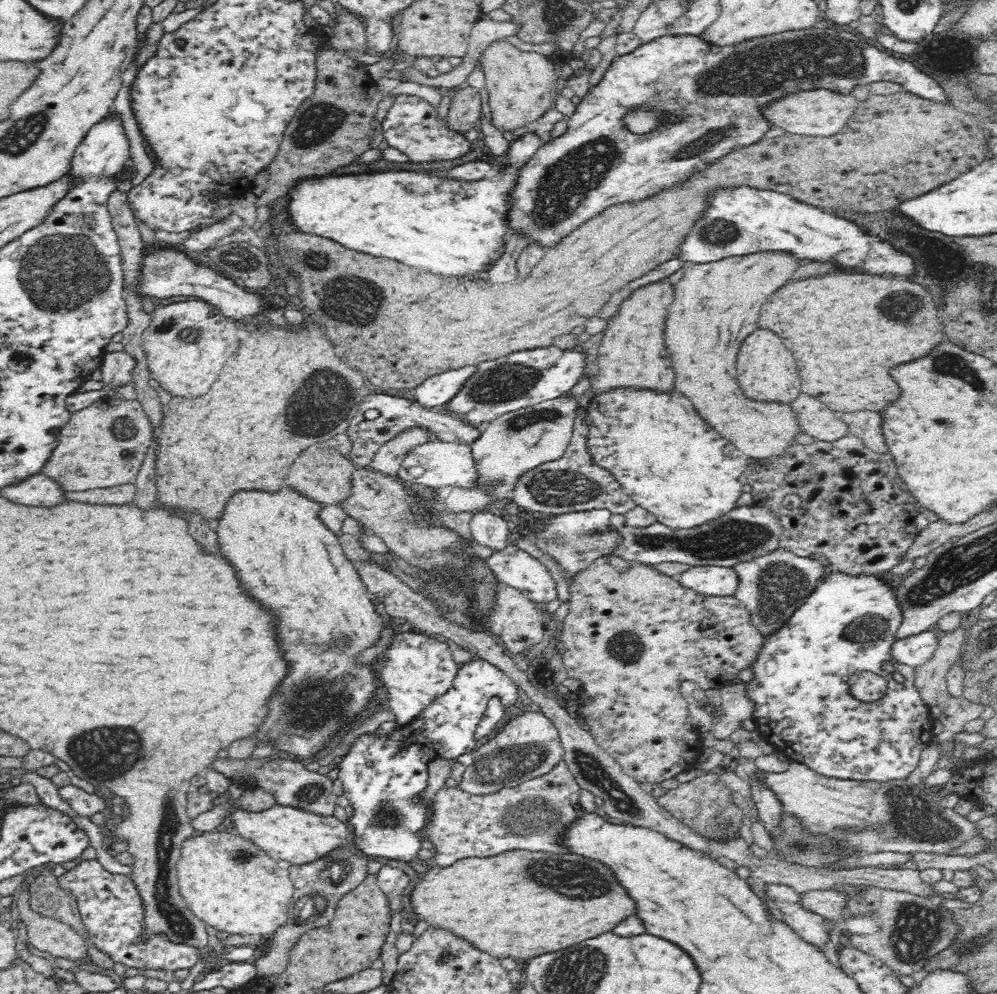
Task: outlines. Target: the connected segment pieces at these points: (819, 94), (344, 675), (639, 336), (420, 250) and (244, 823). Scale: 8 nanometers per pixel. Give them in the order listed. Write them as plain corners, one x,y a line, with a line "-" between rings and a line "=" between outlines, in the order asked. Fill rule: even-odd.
812,88
812,90
798,90
792,94
786,94
770,104
766,104
760,114
764,116
764,120
770,126
778,126
784,130
790,130
792,134
802,134
802,136
832,136
836,134
844,122
848,120
848,116
852,114
852,110
856,108
856,100
851,94
842,94
840,92
832,92
827,88
=
284,485
278,489
278,492
268,492
268,490
238,490
232,494
232,498
228,498
228,504
224,506
222,510
222,516
218,518
218,542
220,542
220,548
224,552
224,556
228,556
228,560
232,560
232,564
236,564
236,570
240,572
240,578
246,580
244,586
248,588
248,592
252,592
252,596
258,596
258,600
262,600
266,606
278,610
276,614
280,616
280,636
282,636
282,642
284,642
284,648
286,648
286,656
288,660
292,662
292,674
288,676
288,680
284,682
284,688
282,688
282,694
278,700
272,702
272,710
270,710
270,718
268,722
264,722
264,725
256,733
256,737
260,739
260,742
274,742
274,747
278,750
285,751
295,755
299,760
307,759
315,754
319,753
327,742
332,738
332,734
336,734
340,729
344,729
347,725
354,727
354,722
360,717
367,704
376,700
377,690
380,687
378,677
374,673
372,666
356,666
356,662
352,662
352,658
355,660
355,656
363,648
369,647
373,642
376,642
379,638
381,628
385,626
384,619
375,611
375,604
373,603
373,595
368,594
367,588
363,584
360,575
356,571
356,566
344,554
342,546
338,541
339,534
332,532
329,529
320,512
323,511
325,504
318,502
300,491
296,490
290,485
-
342,634
348,634
350,638
350,646
342,646
342,642
348,642
344,638
338,638
=
662,281
638,288
622,302
620,312
608,319
603,342
598,348
598,372
592,378
591,389
595,396
604,392
632,388
670,394
674,390
674,368
670,356
660,352
664,348
664,326
668,308
673,303
673,285
=
521,132
516,140
511,142
511,146
508,148
508,158
506,162
502,162
498,168
494,168
493,174
476,180
462,180
456,179
456,177
450,177
448,175
436,173
436,172
408,172
406,171
388,171
380,172
380,174
364,174
364,176
346,176
346,174
340,174
339,172
320,175
315,178
308,178
308,180
302,180
298,182
288,195
291,200
289,201
288,215
292,219
292,222
296,224
299,231
302,233
308,233
311,235
322,236
336,240
336,242
344,245
345,247
354,249
358,252
364,252
383,258
389,258
397,260
398,262
404,262
408,266
412,266
414,269
419,269
425,272
432,272
432,274
442,274
442,276
453,276
457,279
480,279
483,283
486,282
487,274
493,268
493,265
500,260
500,256
503,253
504,246
507,243
507,237
513,231
511,227
511,211
513,205
511,204
511,195
515,191
516,184
519,183
520,172
524,166
528,164
528,160
531,160
532,156
540,150
542,146
537,134
531,132
=
278,804
264,810
264,812
244,812
237,808
230,814
229,823
233,825
232,831
240,836
250,839
254,844
257,844
264,852
270,855
274,860
288,860
292,865
315,863
316,860
323,859
324,856
330,855
331,852
338,851
348,844
352,844
352,834
350,826
346,822
341,822
338,818
332,816
317,815
313,812
306,812
294,807
284,807

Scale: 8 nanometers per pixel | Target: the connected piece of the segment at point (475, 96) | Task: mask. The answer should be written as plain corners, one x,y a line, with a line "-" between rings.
469,85
460,87
454,94
445,118
447,128
464,135
475,127
481,116
481,97
476,88

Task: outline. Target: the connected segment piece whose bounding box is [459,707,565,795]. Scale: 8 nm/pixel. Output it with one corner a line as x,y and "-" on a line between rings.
536,707
511,720
502,732
482,741
471,754
474,762
463,772
459,788
475,795
497,793
550,772
564,757
559,731

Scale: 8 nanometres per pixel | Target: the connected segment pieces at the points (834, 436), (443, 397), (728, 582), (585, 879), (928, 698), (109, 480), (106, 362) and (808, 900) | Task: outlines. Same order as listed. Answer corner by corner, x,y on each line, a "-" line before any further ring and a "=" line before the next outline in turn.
800,394
794,400
796,415
799,416
802,432
818,441
834,441
851,434
850,426
841,414
826,408
826,404
=
478,365
465,366
456,370
449,370
424,382
416,388
415,402
422,407
432,408
447,404
458,395
464,384
478,372
=
694,566
675,578
684,586
705,595
735,596
738,588
738,571
723,566
=
508,851
484,860
478,857
460,860
452,868
428,864
421,876
424,876
424,880
409,892
413,911
434,926
454,930
458,936
472,940
476,948
498,958
525,960
559,951
560,948
570,948
588,938
614,930
620,922
638,912
636,900
628,894
612,868
600,860
590,860
572,852
=
958,627
939,638
939,647
926,664
916,668
916,689
922,694
922,701
928,708
942,708
946,692
949,668
960,656
962,644
966,639
966,630
=
109,395
72,413
42,472
54,478
66,492
128,484
138,476
138,468
144,462
144,452
152,434
148,415
141,410
140,403
118,399
116,404
110,404
=
124,350
105,352
97,377
102,380
106,388
111,389
130,382
134,366
134,358
=
831,889
809,890
799,893
799,895
802,908
806,908
812,914
822,918
831,917
836,921
843,916
847,895
841,894
841,892
834,892

